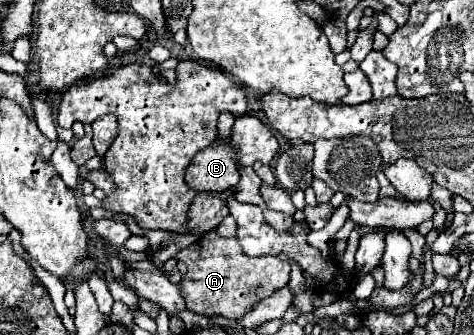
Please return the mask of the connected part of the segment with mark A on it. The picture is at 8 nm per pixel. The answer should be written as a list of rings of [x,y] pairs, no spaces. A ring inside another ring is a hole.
[[[209,233],[201,237],[191,247],[183,249],[175,255],[177,259],[185,261],[189,271],[187,277],[181,281],[181,291],[185,293],[185,303],[191,311],[203,315],[225,315],[241,317],[253,301],[267,297],[273,289],[281,289],[289,283],[291,265],[289,261],[281,261],[275,255],[261,255],[261,257],[247,257],[235,237],[219,237]]]

